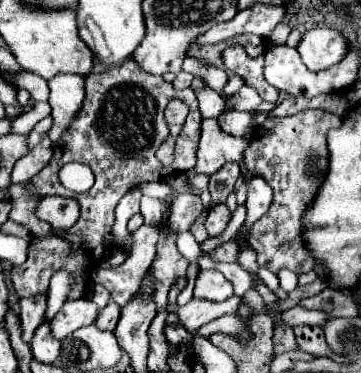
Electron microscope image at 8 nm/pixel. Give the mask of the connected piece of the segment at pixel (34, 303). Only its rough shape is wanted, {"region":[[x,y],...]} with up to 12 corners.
{"region":[[48,293],[20,299],[24,341],[46,321]]}

